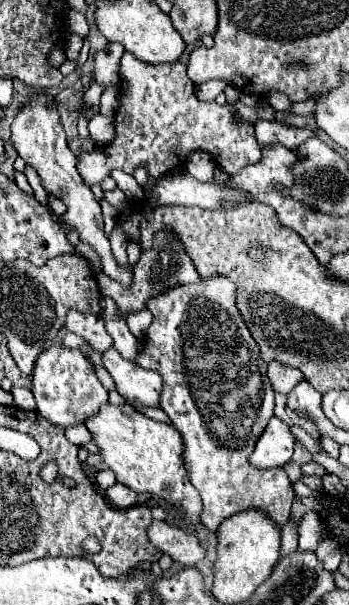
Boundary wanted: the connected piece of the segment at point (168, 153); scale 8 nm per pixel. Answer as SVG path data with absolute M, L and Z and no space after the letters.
M124 53L122 55L122 65L120 65L120 107L114 115L114 139L106 147L94 145L92 151L82 151L78 155L76 169L80 177L84 179L86 185L100 183L104 177L110 175L112 169L122 169L124 173L132 175L134 169L144 167L150 177L162 177L174 167L182 167L192 151L206 151L210 153L216 163L222 165L222 169L230 175L236 171L242 171L242 167L258 163L262 159L262 147L256 141L254 125L248 119L236 119L236 103L238 103L238 87L230 85L230 103L218 105L216 101L204 103L196 97L194 83L186 75L186 65L182 61L178 63L162 63L162 65L152 65L152 63L142 63L140 59L134 59L134 55Z

